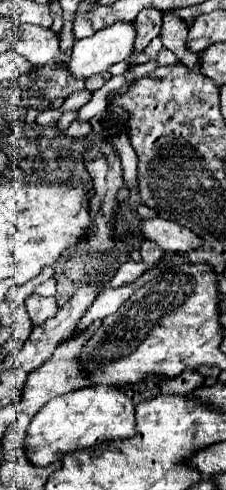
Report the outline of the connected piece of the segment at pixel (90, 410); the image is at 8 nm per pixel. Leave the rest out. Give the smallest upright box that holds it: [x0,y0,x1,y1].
[26,385,136,467]

